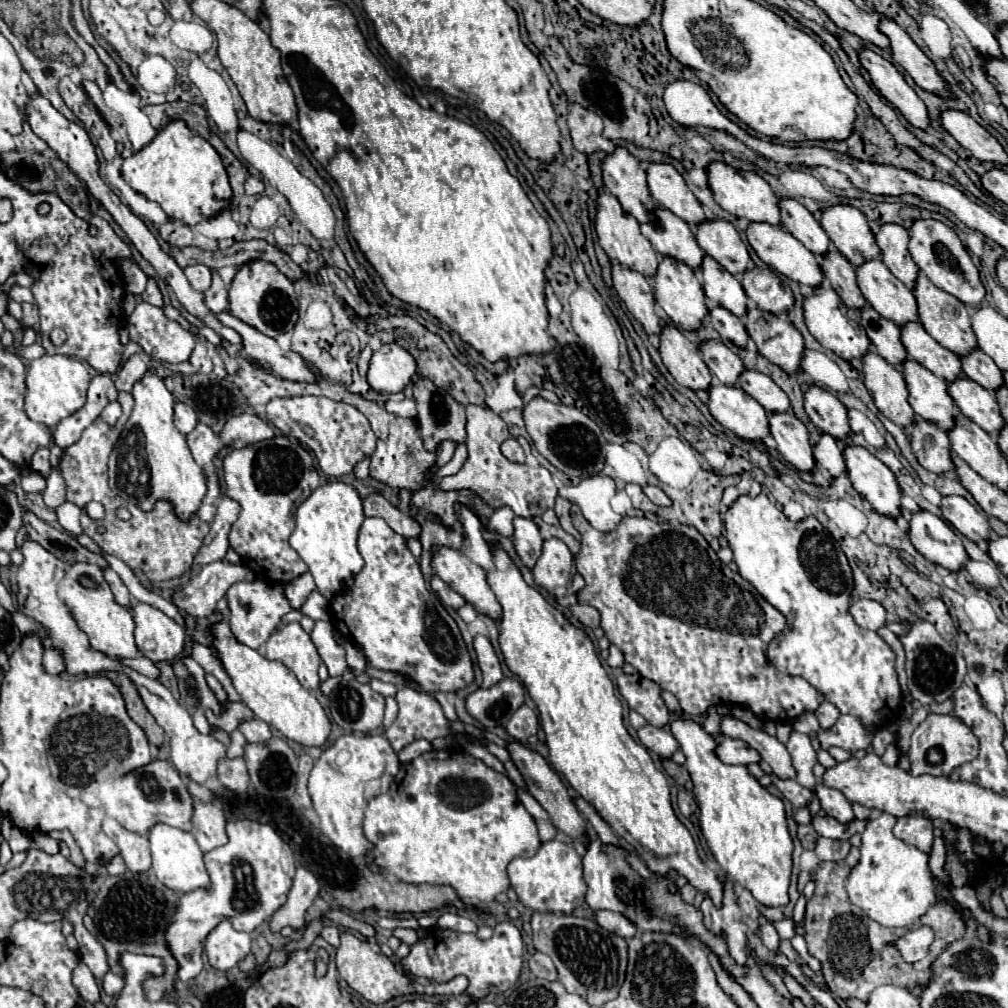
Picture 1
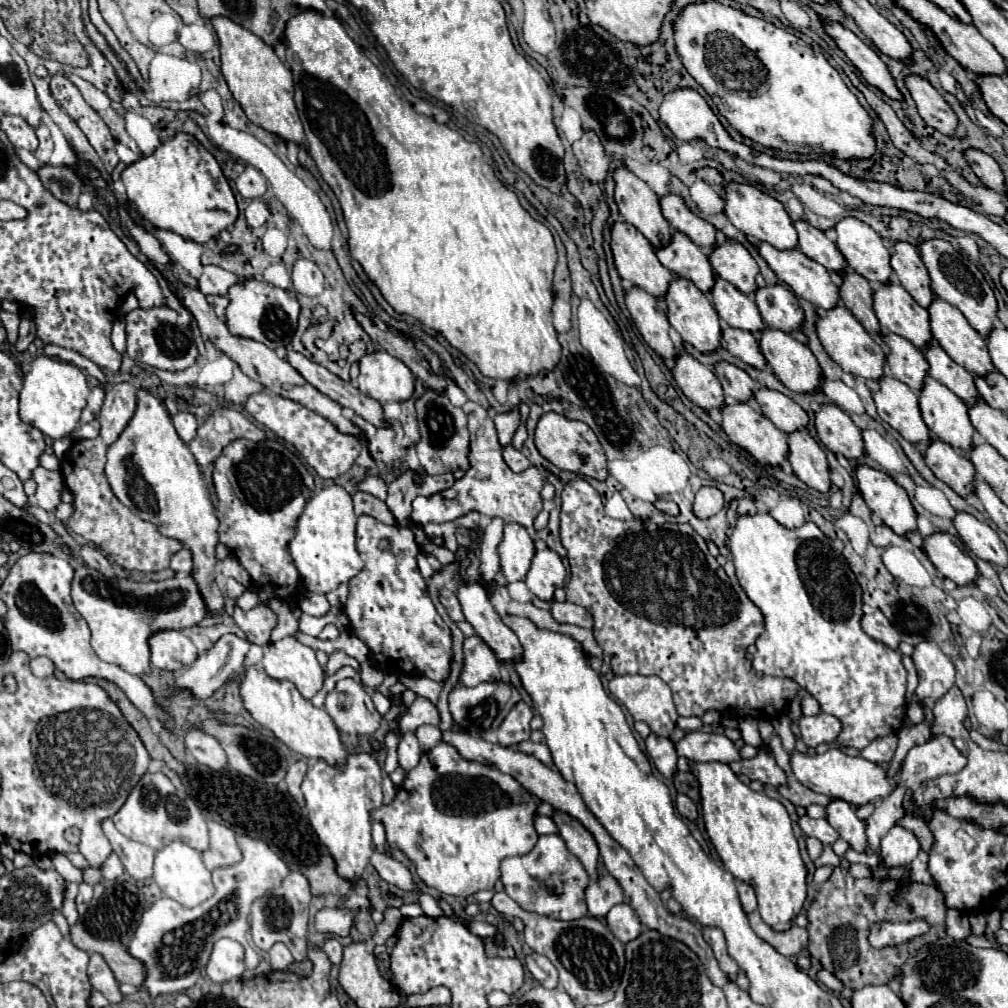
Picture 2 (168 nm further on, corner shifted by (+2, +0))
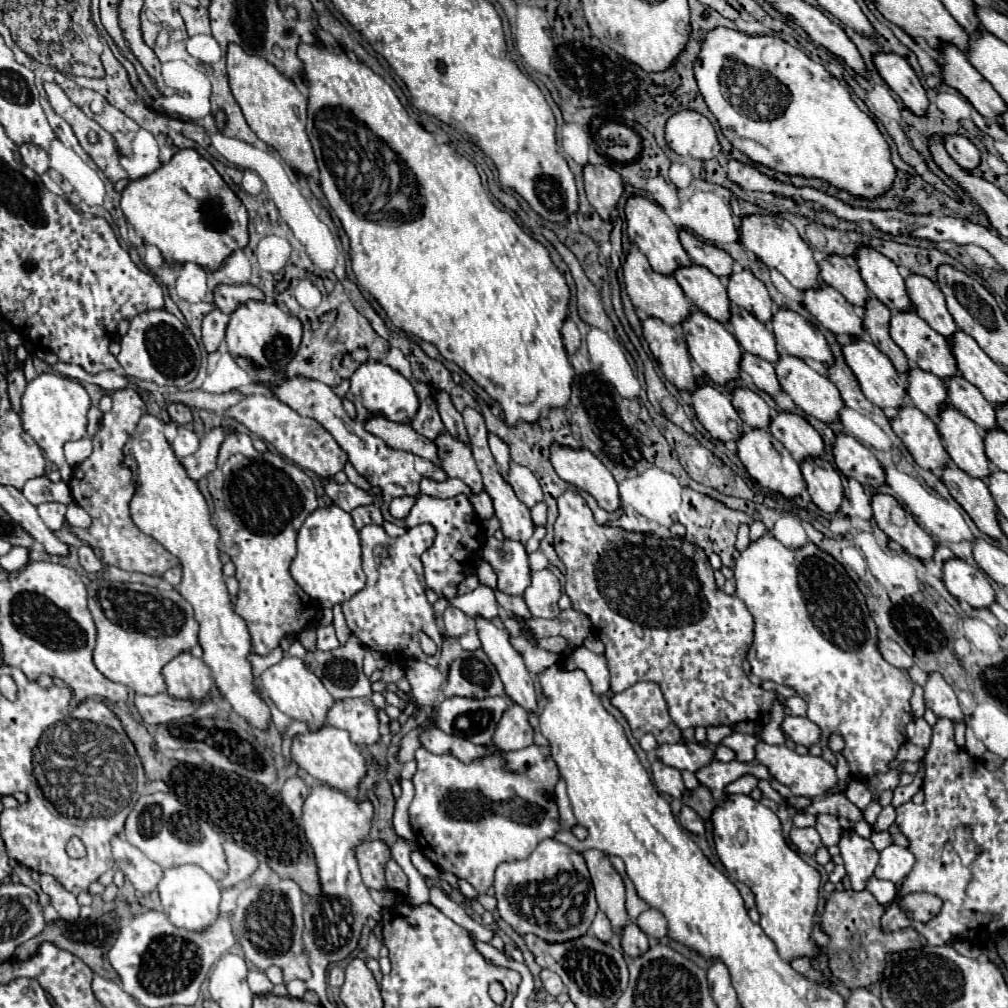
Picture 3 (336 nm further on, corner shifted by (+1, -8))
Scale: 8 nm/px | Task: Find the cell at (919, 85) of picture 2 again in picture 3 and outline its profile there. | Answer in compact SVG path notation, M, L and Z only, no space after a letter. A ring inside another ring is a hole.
M893 53L875 55L873 61L875 61L877 71L885 79L885 83L901 97L905 107L911 109L911 113L915 113L919 117L927 115L929 99L927 99L927 93L919 81L919 77L911 69L911 65L903 57L893 55Z

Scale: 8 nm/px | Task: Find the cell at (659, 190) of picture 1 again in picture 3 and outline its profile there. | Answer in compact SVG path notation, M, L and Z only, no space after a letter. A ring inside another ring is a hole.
M679 231L679 239L681 239L681 245L685 247L685 251L689 253L693 263L707 267L711 273L715 273L717 277L723 277L723 279L727 275L731 275L733 259L729 253L725 253L723 249L719 249L711 243L697 239L689 231Z

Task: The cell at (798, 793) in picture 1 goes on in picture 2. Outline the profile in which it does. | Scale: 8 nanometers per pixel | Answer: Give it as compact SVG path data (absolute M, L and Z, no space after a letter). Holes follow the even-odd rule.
M758 751L756 757L752 759L740 759L740 761L734 761L730 763L732 771L736 775L746 775L748 779L758 779L762 783L768 783L772 787L778 787L778 785L784 785L786 783L786 775L784 771L776 765L774 757L768 753L768 751Z

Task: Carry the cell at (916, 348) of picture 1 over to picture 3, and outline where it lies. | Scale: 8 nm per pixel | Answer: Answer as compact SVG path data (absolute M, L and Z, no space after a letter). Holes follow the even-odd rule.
M961 375L947 379L947 401L955 409L959 409L965 417L975 421L981 429L989 431L997 427L993 405L985 401L981 391L975 385L971 385L967 379L963 379Z

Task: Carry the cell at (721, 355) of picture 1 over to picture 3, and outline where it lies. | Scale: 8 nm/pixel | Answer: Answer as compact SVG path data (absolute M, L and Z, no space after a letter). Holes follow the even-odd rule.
M735 387L731 391L731 405L737 409L737 413L745 425L767 429L771 409L757 393L753 393L751 389Z

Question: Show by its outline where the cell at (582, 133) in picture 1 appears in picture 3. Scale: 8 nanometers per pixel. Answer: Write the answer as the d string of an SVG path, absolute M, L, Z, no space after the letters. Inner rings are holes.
M587 163L583 167L583 177L585 177L585 193L589 203L607 221L623 193L621 175L609 165Z

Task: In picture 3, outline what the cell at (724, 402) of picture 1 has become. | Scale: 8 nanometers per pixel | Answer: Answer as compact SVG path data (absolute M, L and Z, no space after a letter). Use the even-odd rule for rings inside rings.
M747 429L747 431L743 431L741 437L737 439L737 457L741 459L747 473L755 481L759 481L763 487L773 489L773 491L777 491L785 497L797 497L805 487L805 483L801 481L799 463L781 445L781 441L777 441L767 429Z

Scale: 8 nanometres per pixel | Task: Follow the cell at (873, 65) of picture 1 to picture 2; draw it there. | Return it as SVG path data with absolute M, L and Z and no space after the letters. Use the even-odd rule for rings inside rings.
M822 19L822 23L824 23L824 31L836 41L836 45L846 53L846 57L856 65L856 69L862 73L862 77L870 85L878 87L888 97L902 101L902 93L894 85L892 75L888 73L884 61L876 55L874 49L870 49L866 43L862 43L850 29L842 27L840 23L828 21L828 19Z

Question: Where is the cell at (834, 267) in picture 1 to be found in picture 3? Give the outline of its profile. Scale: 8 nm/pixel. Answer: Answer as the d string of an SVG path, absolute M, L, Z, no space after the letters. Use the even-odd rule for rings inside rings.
M869 295L863 307L863 329L867 337L873 341L873 345L879 351L883 351L891 359L895 369L903 375L909 371L909 363L905 353L889 337L889 317L891 317L889 309L877 297Z

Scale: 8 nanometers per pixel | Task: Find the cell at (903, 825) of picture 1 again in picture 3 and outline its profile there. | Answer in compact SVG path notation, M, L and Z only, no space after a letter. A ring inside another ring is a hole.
M889 845L879 855L881 855L881 859L879 859L879 865L875 869L877 879L889 879L895 883L895 881L907 877L907 873L915 865L915 855L907 847Z

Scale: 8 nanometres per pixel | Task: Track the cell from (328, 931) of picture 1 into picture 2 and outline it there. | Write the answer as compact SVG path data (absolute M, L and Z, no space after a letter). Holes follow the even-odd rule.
M334 937L328 939L328 941L324 943L324 953L328 955L328 959L332 961L334 967L340 965L340 961L342 961L342 945L340 945L338 939L334 939Z

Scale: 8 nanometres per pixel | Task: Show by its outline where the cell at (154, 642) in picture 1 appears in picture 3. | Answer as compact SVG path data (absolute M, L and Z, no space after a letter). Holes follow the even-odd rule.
M189 651L179 653L163 667L167 691L177 699L209 699L211 695L211 671L203 659L193 657Z

